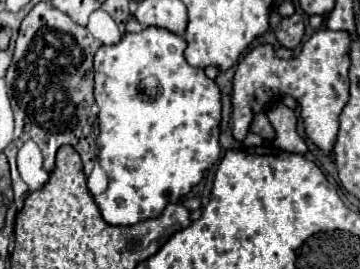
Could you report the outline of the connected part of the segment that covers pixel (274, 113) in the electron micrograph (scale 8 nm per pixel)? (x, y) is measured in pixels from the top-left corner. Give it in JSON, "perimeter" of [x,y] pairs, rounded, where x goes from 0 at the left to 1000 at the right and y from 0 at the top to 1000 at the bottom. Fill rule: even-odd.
{"perimeter":[[[761,379],[761,394],[739,416],[750,461],[767,483],[767,513],[761,513],[761,543],[794,565],[828,565],[844,572],[850,565],[850,535],[844,520],[822,498],[822,424],[794,401],[783,379]]]}

